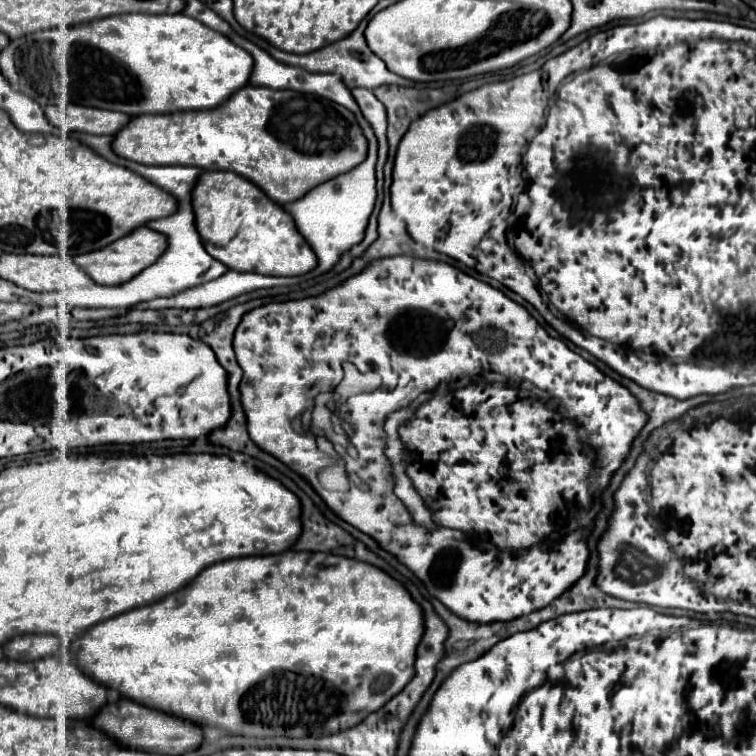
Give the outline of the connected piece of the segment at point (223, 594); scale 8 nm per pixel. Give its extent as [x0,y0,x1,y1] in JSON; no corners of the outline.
[71,549,423,737]

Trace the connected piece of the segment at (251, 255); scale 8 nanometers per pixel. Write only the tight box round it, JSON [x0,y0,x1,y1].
[193,173,317,277]

